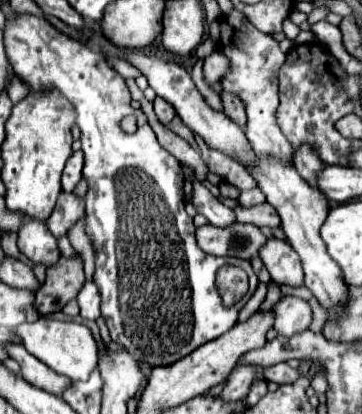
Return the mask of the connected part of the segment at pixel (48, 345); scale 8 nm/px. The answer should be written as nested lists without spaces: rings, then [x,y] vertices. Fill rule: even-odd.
[[[39,317],[33,323],[23,323],[17,327],[17,335],[21,337],[25,349],[31,355],[37,355],[47,367],[57,371],[59,375],[69,377],[71,381],[85,381],[89,373],[97,367],[97,345],[87,325],[79,321],[59,321],[49,317]]]

